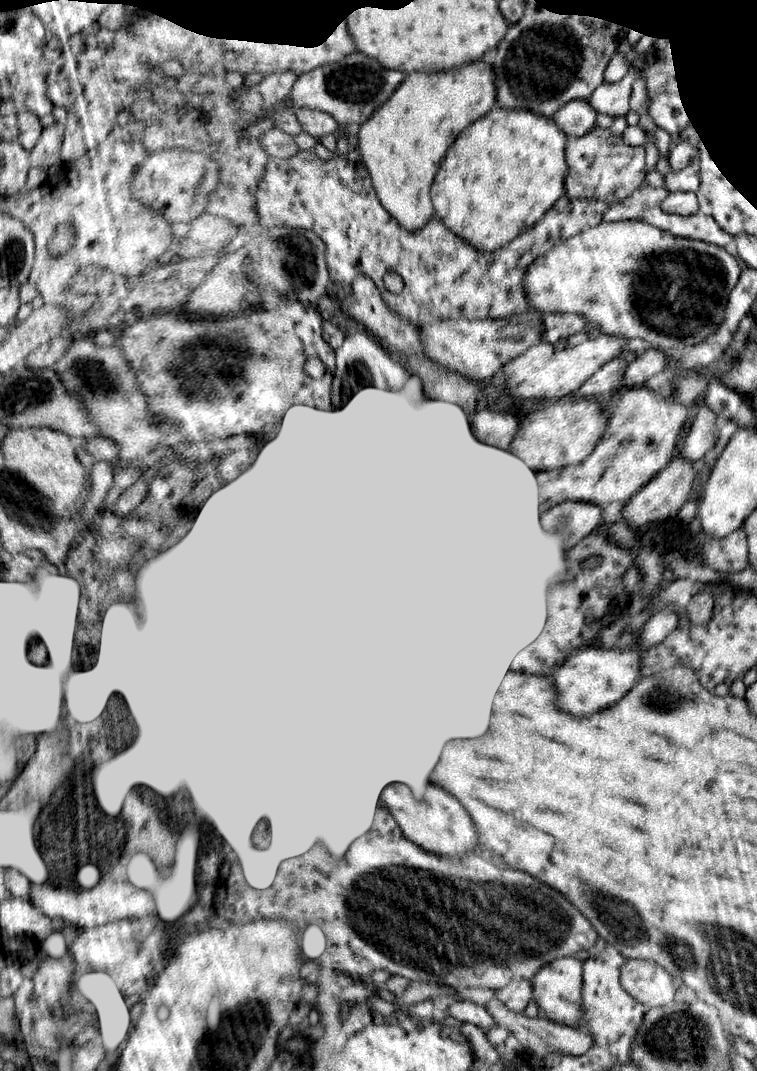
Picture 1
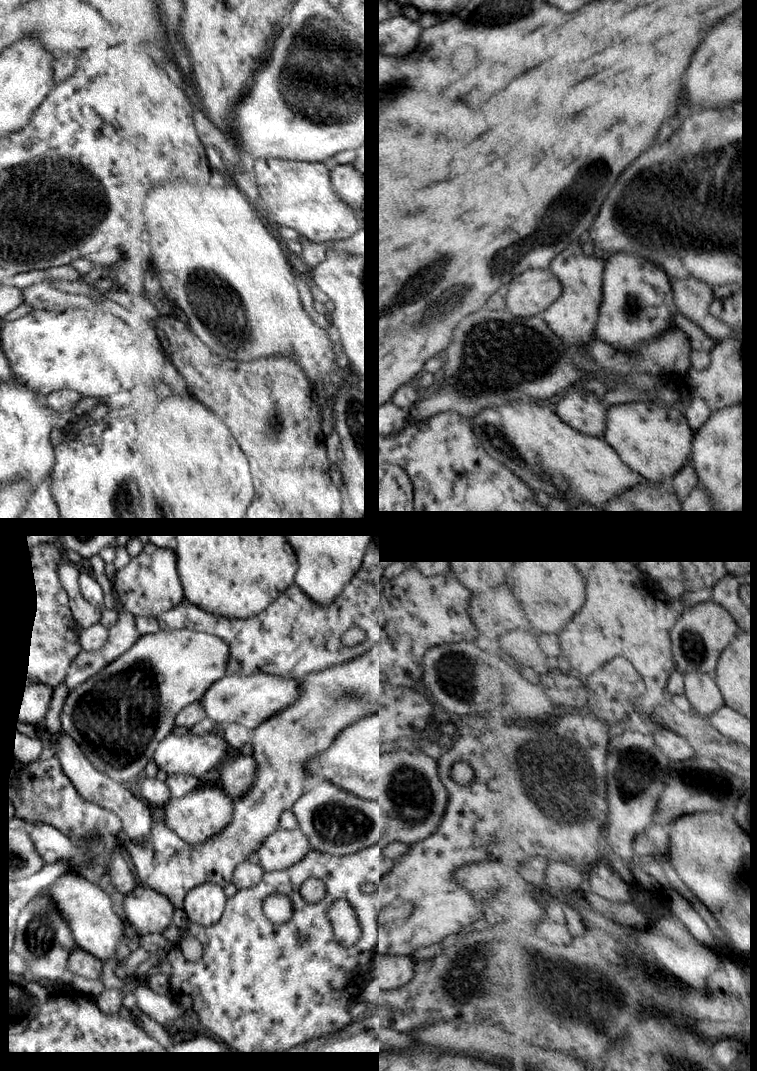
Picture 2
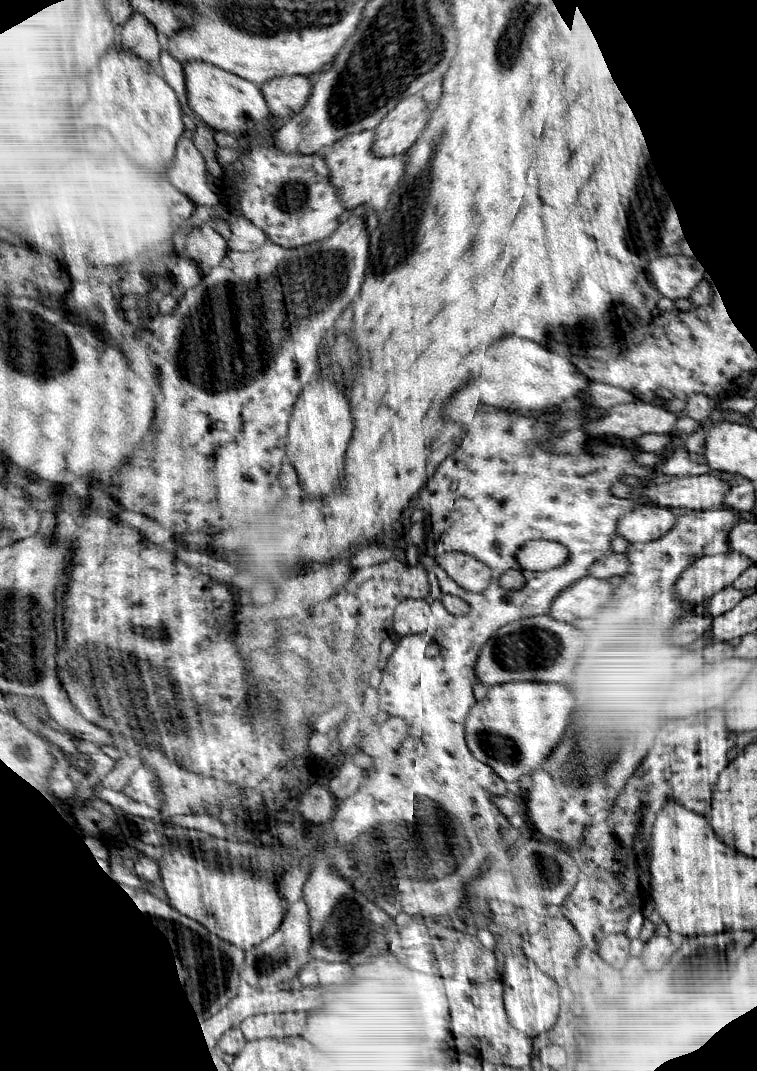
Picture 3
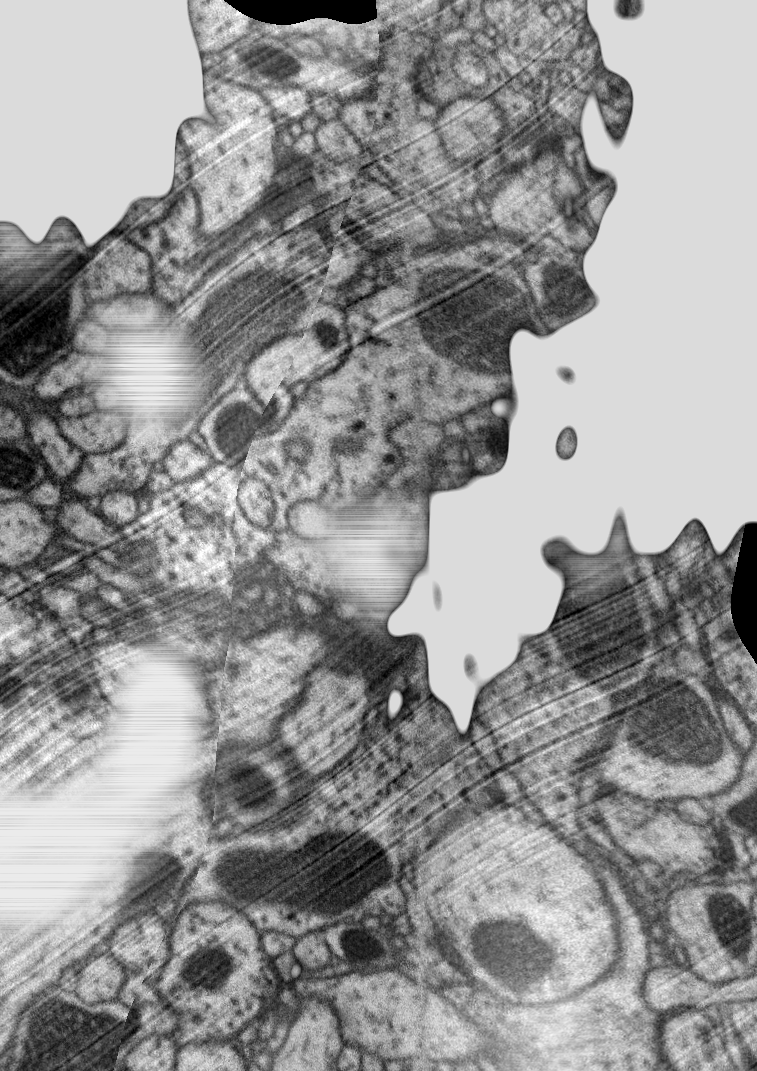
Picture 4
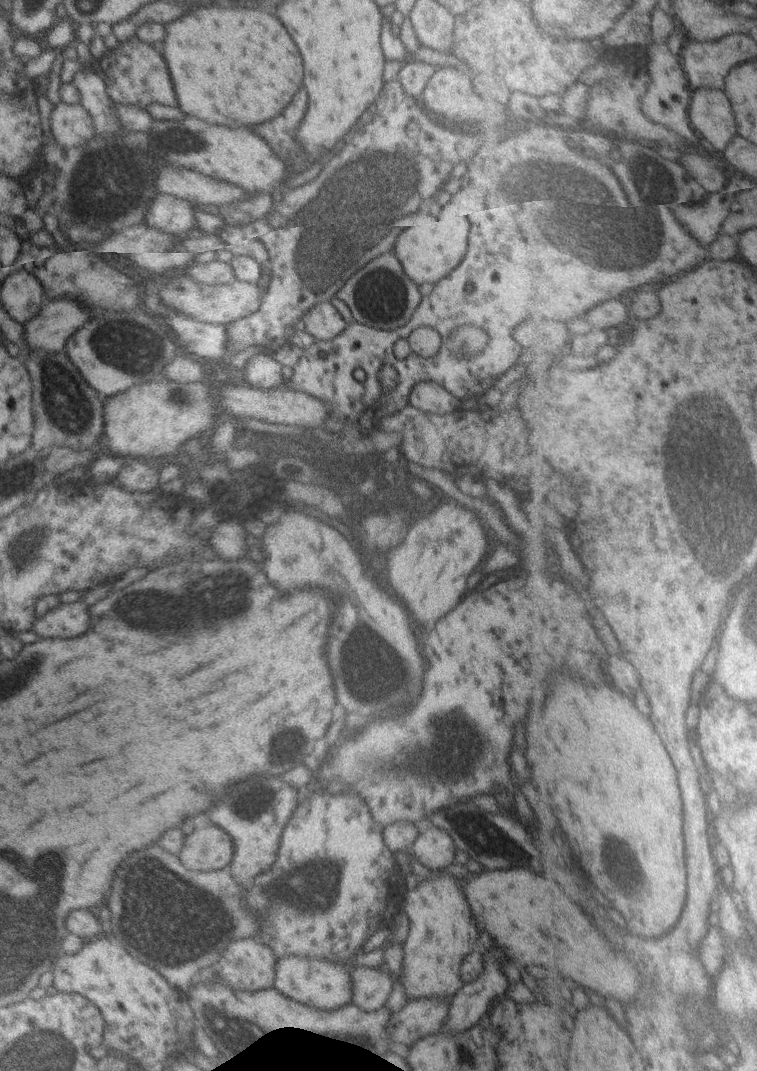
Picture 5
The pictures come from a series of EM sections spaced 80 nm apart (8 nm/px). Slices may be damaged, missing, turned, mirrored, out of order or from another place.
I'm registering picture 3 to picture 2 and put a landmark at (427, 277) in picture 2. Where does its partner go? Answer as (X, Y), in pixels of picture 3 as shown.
(502, 66)

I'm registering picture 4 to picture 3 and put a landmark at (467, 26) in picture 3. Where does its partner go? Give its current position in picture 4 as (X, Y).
(15, 1017)

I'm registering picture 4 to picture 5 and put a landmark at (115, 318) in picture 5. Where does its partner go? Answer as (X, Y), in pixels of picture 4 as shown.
(3, 443)

